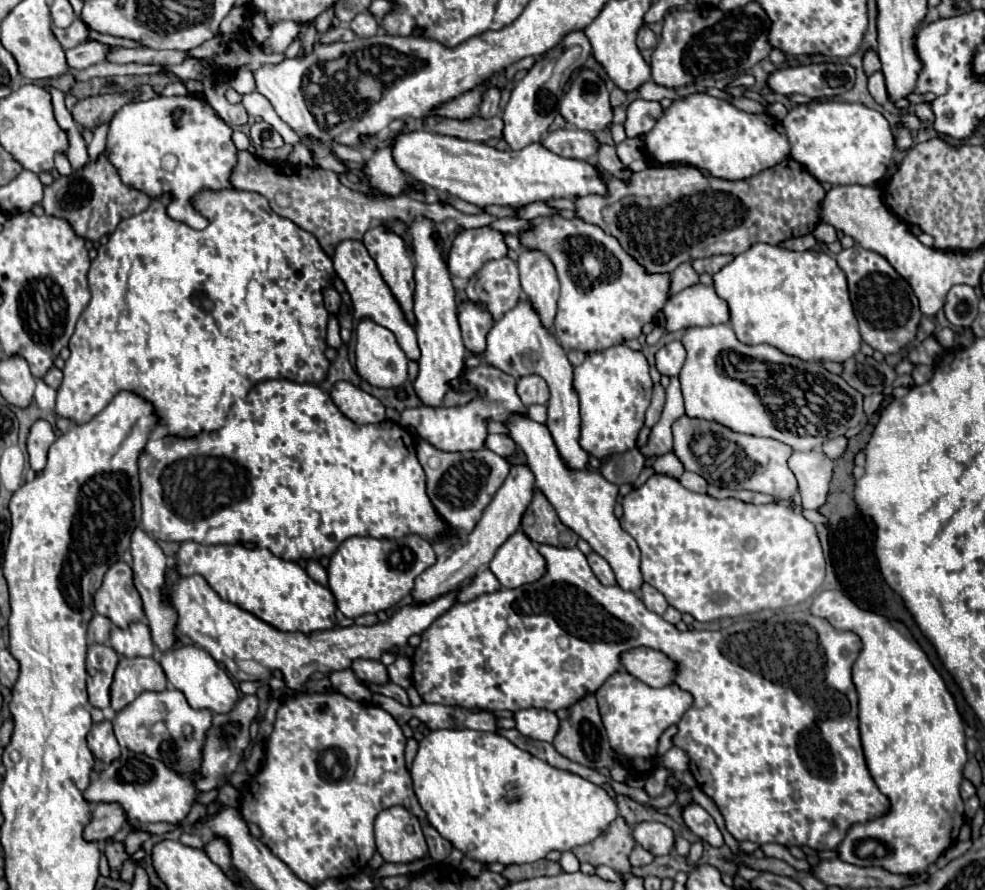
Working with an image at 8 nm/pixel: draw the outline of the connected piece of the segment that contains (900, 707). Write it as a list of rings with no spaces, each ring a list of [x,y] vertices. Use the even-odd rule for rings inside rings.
[[[821,591],[813,599],[811,613],[825,617],[839,631],[857,633],[863,641],[863,651],[853,665],[853,683],[859,693],[859,731],[867,769],[881,793],[889,799],[889,811],[883,817],[855,823],[847,829],[845,839],[837,847],[837,857],[859,867],[883,867],[889,873],[921,873],[957,841],[959,829],[965,821],[959,785],[963,779],[967,749],[955,700],[903,623],[859,609],[841,591]]]

